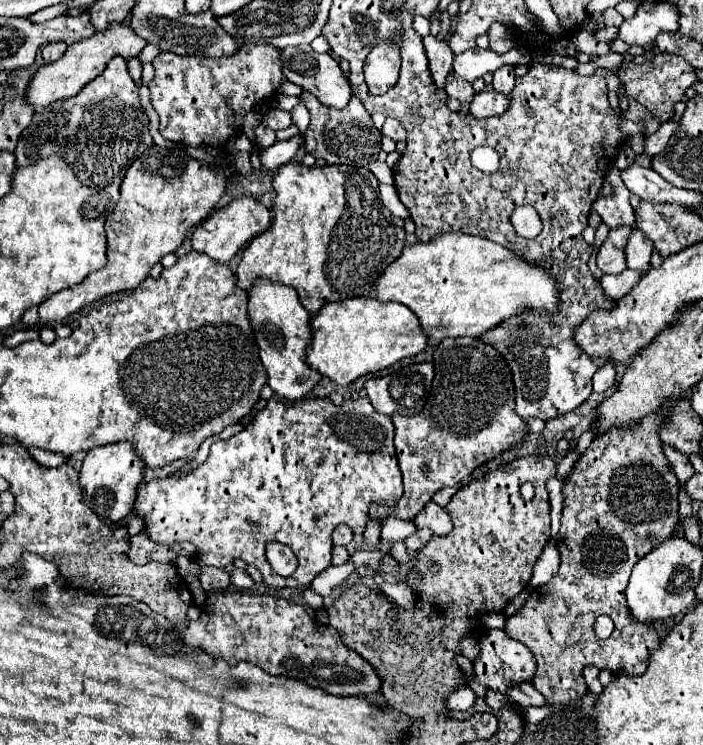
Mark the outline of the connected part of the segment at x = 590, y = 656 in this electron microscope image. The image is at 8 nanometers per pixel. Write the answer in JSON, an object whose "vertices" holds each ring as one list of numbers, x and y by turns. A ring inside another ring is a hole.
{"vertices":[[660,411,644,417,634,429,612,431,604,437,596,437,586,453,574,465,570,477,564,481,564,511,562,527,558,533,558,551,562,563,554,579,538,589,534,589,520,611,506,621,505,631,513,639,530,647,536,657,537,667,531,681,550,705,570,703,584,695,580,689,584,685,582,669,594,665,598,669,608,669,614,675,642,675,648,665,648,657,660,645,660,635,652,623,636,621,626,605,624,589,630,579,632,567,658,547,664,539,672,537,678,527,678,489,680,481,664,455,660,441,660,427,664,417],[598,615,610,615,616,623,614,633,608,639,596,639,592,625]]}

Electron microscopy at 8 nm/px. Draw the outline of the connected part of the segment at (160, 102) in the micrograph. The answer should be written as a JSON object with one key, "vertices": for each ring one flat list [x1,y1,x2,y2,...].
{"vertices":[[244,45,232,57,196,57,164,51,152,61,156,75,150,81,152,105,160,115,160,135,174,143,191,147,210,146,226,151,230,137,242,131,250,111,272,103,278,95,284,75,280,49,272,45]]}

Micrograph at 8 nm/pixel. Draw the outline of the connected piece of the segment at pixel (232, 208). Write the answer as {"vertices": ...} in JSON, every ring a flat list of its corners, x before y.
{"vertices":[[238,197,224,205,222,209,214,211,204,223,200,223,192,233,192,247,200,253,206,253,208,257,216,259,218,263,228,263,242,247,246,247,248,241,258,237,260,233,268,231,272,225,270,211,256,199,250,197]]}

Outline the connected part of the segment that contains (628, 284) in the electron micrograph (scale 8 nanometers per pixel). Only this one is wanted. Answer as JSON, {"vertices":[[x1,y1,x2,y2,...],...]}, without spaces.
{"vertices":[[630,269,622,271,620,275,604,275,600,279,602,287,606,289,606,293,610,293,610,297,614,301,618,301,620,297,624,297,624,293,628,293,628,289,632,289,632,285,640,279,640,273,632,273]]}

